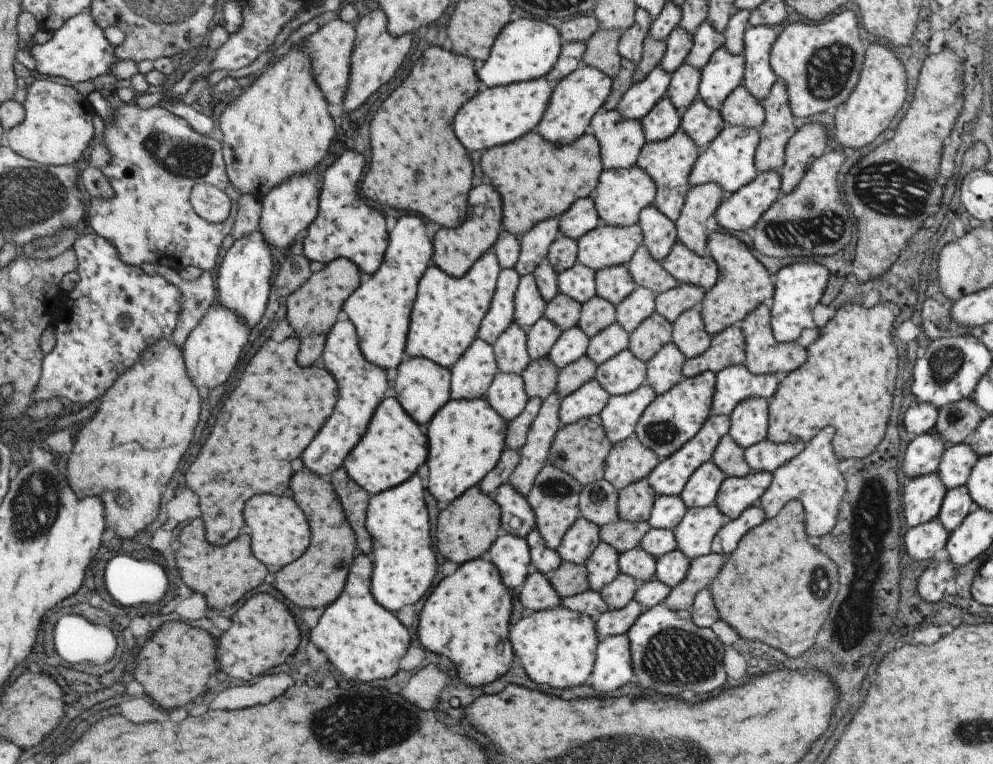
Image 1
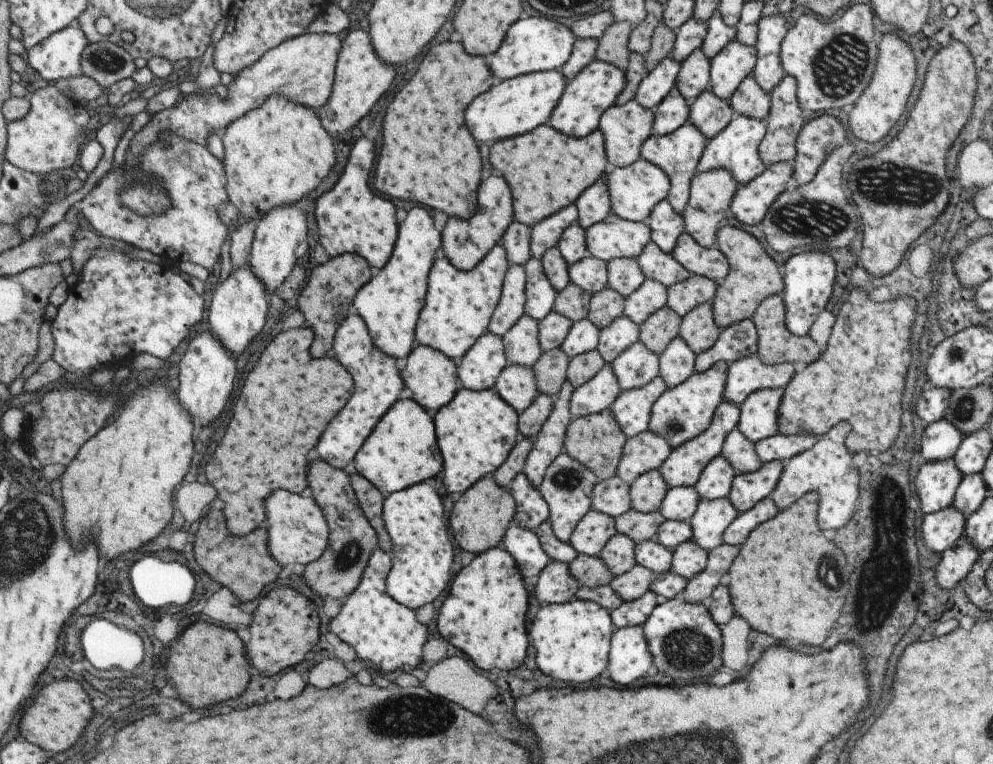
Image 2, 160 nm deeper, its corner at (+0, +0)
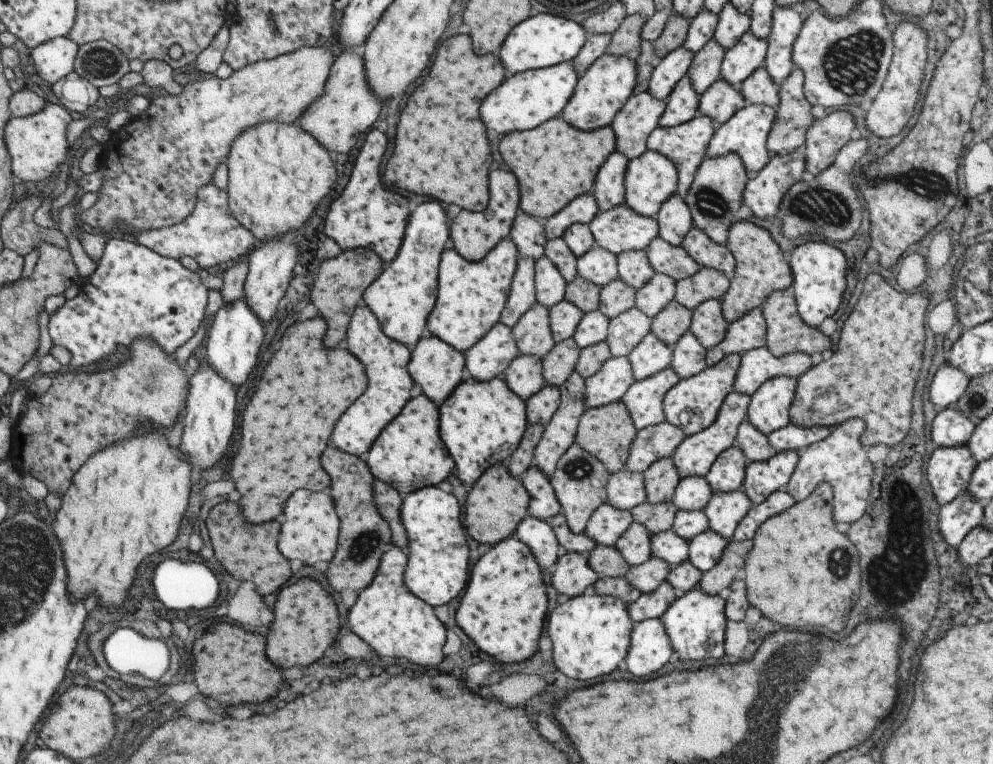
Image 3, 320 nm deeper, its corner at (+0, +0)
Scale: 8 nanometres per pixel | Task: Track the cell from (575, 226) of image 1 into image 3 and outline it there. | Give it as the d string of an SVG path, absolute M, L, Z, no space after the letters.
M614 150L596 172L591 194L598 204L598 212L623 204L624 172L627 163L625 156Z

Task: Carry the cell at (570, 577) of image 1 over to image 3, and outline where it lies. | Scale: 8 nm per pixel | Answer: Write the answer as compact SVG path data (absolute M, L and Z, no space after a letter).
M595 545L587 556L587 564L599 577L623 577L630 567L615 547L603 545Z

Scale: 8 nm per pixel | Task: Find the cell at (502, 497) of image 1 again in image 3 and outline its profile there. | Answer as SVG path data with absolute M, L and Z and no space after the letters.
M531 464L520 480L530 498L527 514L547 521L560 512L560 504L556 499L550 480L539 467Z

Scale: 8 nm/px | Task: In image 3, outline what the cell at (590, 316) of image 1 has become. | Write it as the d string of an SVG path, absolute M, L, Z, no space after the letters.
M615 278L600 288L598 308L609 320L634 306L636 290Z

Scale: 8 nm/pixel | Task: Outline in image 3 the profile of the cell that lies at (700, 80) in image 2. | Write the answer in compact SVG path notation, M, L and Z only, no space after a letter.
M713 38L694 52L686 75L698 96L719 78L724 52L724 48Z

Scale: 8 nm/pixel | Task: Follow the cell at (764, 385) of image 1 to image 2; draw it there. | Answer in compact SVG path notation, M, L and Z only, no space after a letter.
M756 354L727 365L722 398L737 406L745 400L746 396L749 396L749 393L756 390L783 389L795 374L792 363L768 365L762 363Z

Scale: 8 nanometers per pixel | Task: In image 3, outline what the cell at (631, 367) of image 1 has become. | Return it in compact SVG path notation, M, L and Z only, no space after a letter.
M647 333L626 357L634 380L640 381L670 366L672 347L661 342L653 333Z

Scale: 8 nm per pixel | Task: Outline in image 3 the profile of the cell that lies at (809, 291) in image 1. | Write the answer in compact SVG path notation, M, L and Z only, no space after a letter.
M807 241L793 249L788 264L792 272L791 288L798 315L805 324L818 328L841 302L846 279L845 255L827 241Z

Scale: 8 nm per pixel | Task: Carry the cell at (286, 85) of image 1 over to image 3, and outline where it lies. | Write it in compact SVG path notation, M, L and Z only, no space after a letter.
M268 121L253 128L243 128L244 134L236 140L227 160L229 167L228 197L237 220L247 227L259 243L279 239L289 230L297 230L313 214L321 198L327 196L335 182L335 168L325 152L325 148L300 127L297 122L291 124Z

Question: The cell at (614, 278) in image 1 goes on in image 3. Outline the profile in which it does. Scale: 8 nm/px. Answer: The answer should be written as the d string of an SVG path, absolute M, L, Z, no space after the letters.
M645 250L623 251L616 255L617 278L635 290L641 288L654 274Z

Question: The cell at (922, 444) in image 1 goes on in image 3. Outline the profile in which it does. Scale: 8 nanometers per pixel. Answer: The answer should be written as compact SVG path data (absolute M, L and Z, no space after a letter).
M945 407L932 420L931 438L938 447L965 445L975 424L965 413L953 407Z

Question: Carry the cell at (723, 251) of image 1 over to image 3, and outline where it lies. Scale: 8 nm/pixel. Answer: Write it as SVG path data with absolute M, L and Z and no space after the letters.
M734 221L728 228L724 244L735 261L729 288L719 300L722 316L728 323L737 320L751 309L760 307L771 292L792 286L789 264L766 229L749 221Z

